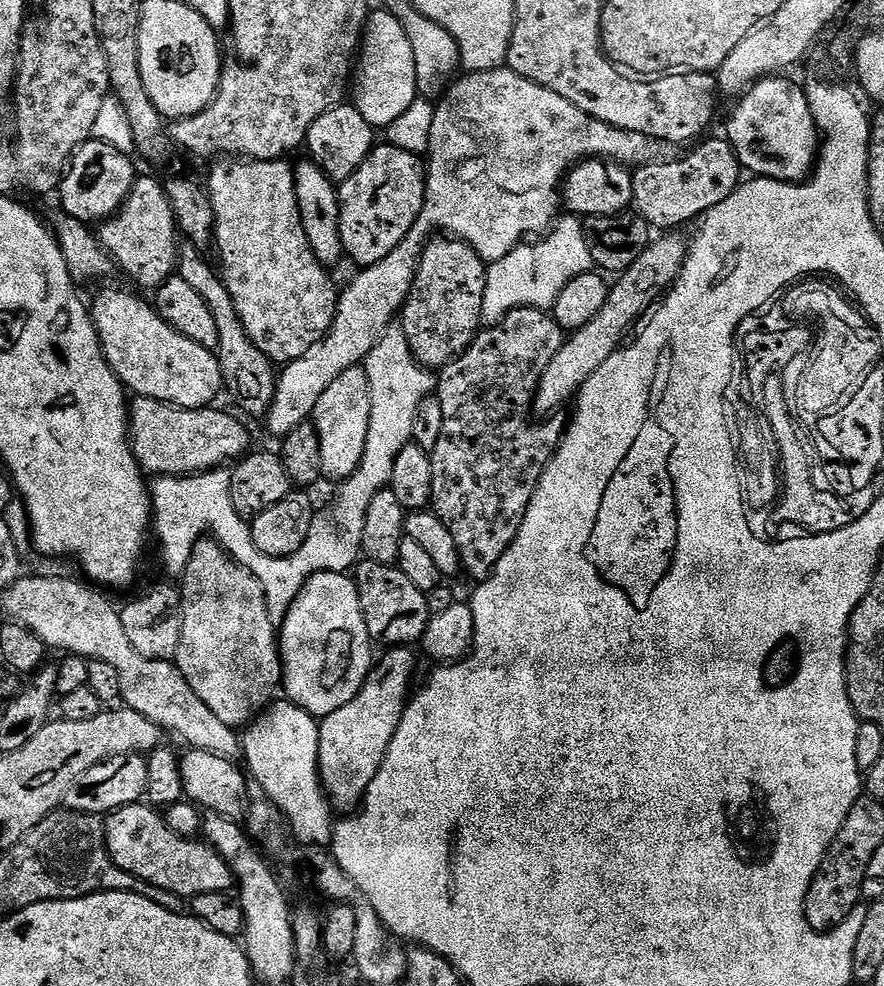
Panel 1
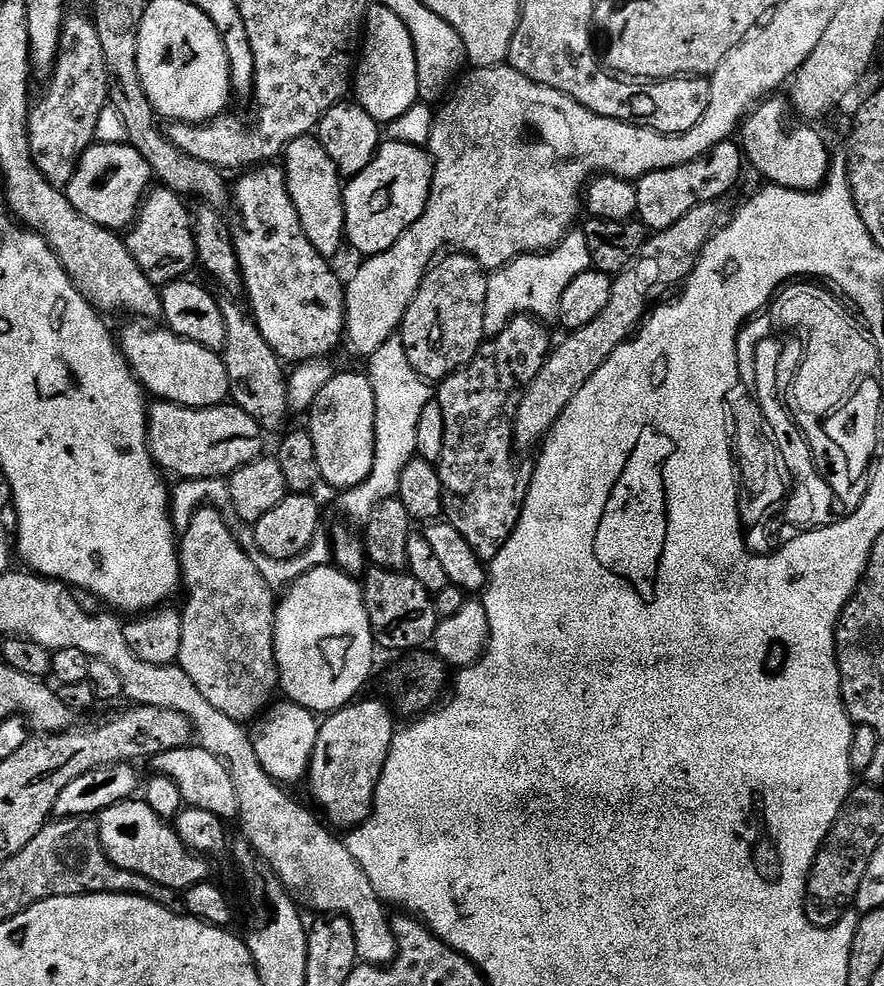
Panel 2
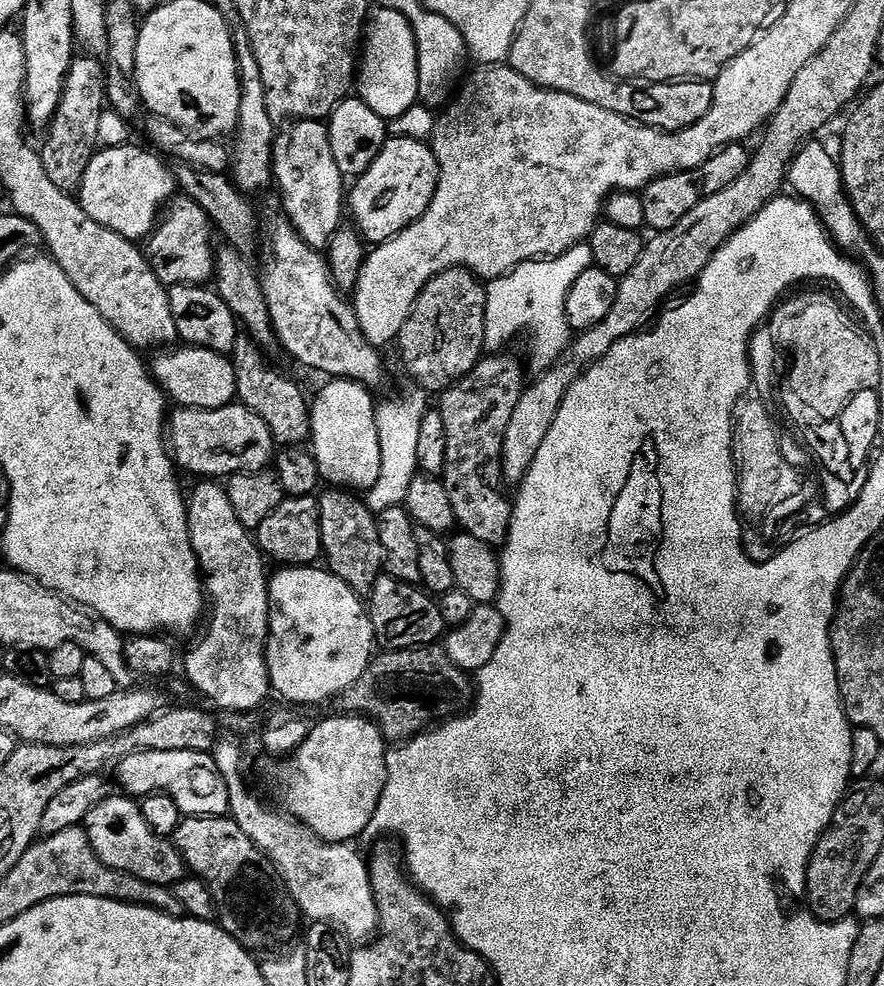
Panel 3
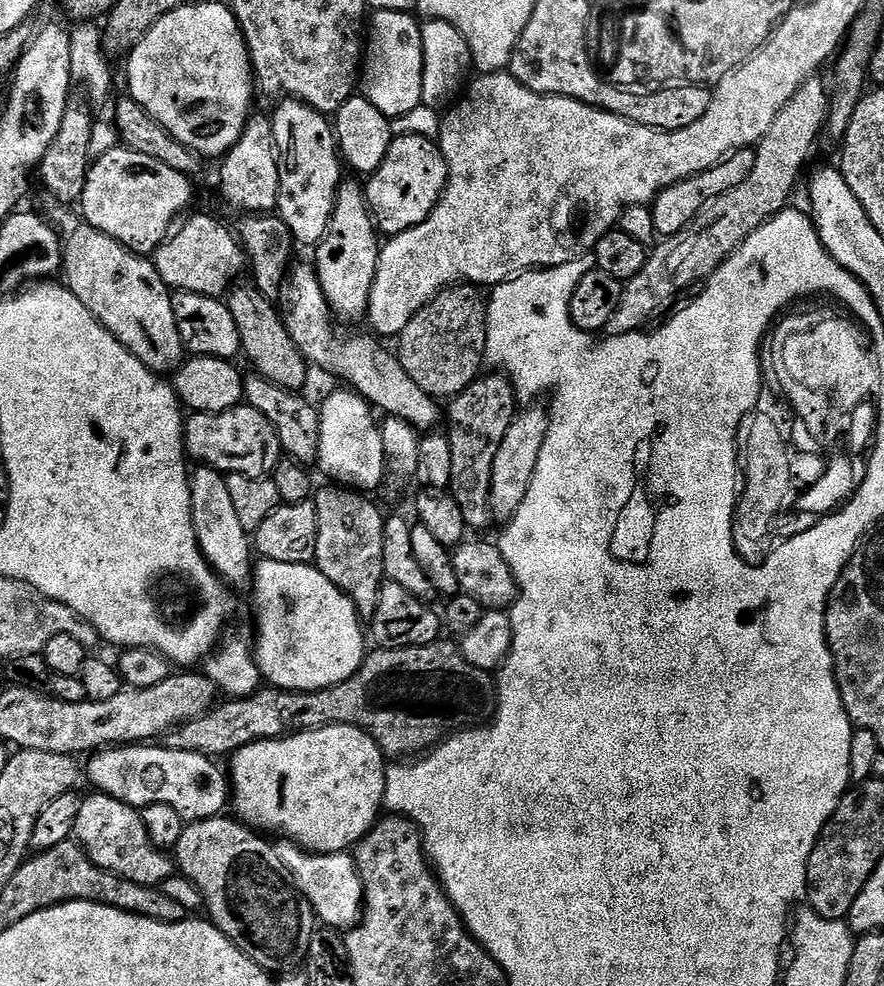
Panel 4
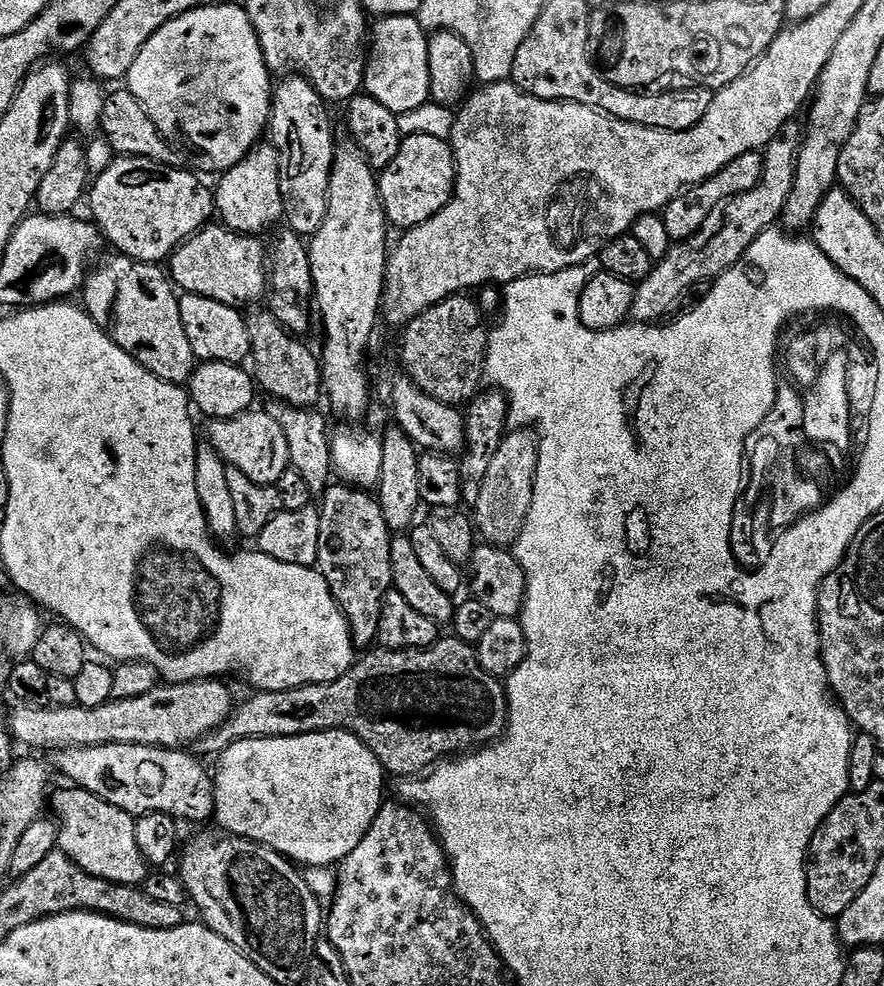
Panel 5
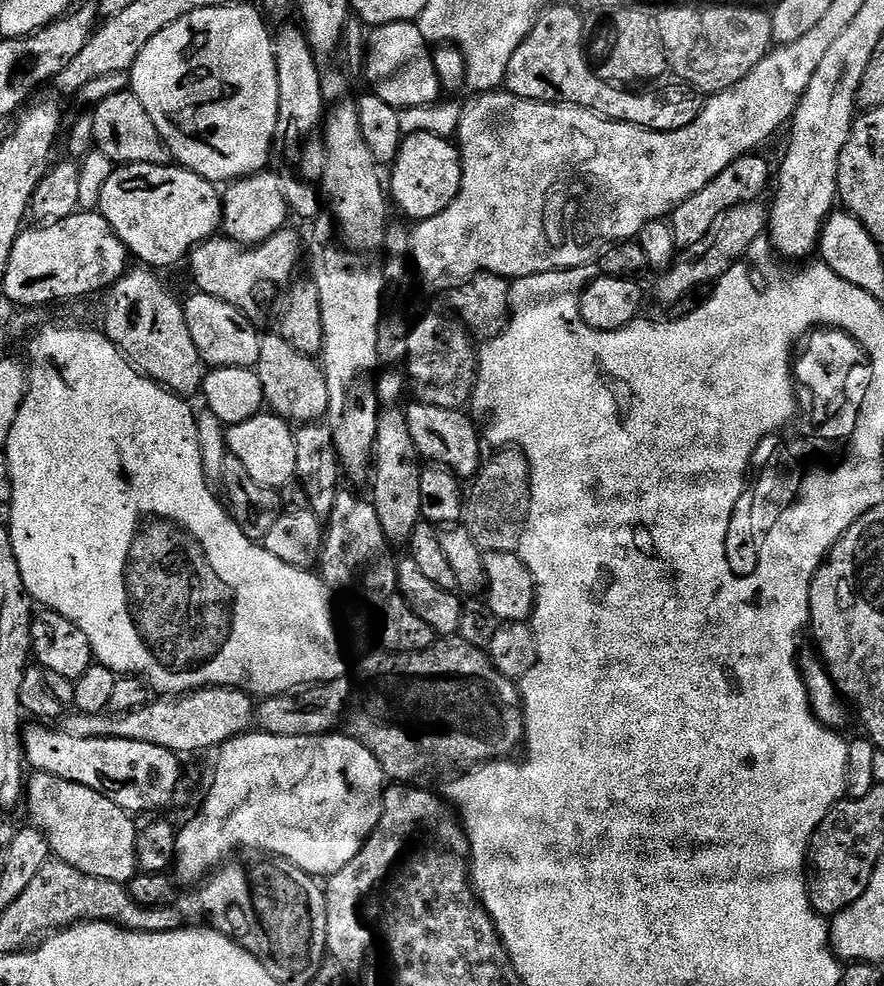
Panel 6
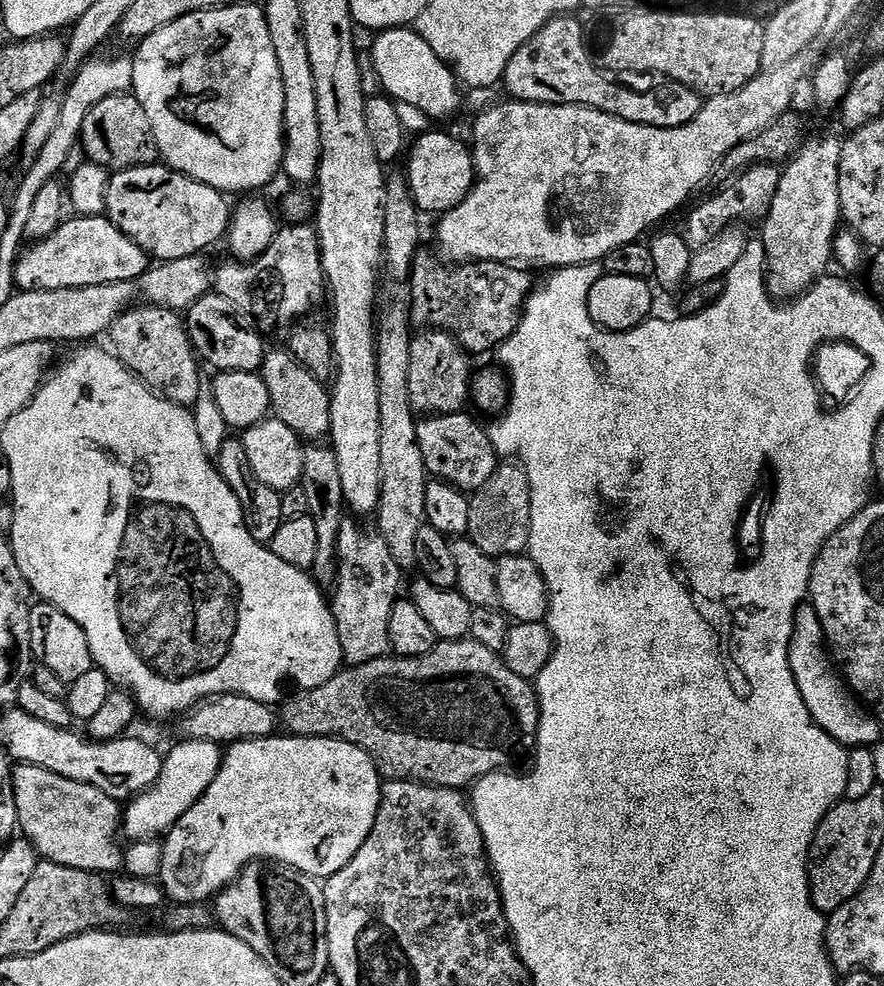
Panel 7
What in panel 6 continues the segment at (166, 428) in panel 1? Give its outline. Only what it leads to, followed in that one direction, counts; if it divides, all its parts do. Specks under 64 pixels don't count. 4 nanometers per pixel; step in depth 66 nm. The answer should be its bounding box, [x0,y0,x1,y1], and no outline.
[226,414,298,490]

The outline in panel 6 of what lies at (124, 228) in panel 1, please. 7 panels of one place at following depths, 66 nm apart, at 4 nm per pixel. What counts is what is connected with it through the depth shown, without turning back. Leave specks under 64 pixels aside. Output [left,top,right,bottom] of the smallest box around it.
[191,226,300,318]

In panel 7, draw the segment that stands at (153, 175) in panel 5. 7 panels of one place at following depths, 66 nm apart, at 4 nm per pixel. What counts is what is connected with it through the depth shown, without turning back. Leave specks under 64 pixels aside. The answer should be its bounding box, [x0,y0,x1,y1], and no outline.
[106,163,230,262]

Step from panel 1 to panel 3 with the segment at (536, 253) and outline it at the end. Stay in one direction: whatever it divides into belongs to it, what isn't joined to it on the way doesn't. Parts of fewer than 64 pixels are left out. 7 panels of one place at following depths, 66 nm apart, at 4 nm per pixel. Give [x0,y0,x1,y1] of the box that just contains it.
[485,242,593,370]

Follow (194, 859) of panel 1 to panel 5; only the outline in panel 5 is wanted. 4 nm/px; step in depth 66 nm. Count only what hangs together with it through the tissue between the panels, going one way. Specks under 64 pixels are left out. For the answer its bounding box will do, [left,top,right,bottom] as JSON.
[50,787,150,885]

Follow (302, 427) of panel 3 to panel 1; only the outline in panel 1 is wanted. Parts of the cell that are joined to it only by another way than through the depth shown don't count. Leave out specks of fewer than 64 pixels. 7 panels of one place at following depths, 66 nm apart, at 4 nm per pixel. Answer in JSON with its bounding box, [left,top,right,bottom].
[178,242,277,417]

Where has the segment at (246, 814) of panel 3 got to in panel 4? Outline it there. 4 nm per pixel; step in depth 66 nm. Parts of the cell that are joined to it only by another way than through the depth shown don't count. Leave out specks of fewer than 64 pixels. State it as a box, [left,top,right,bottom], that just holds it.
[275,841,364,930]

